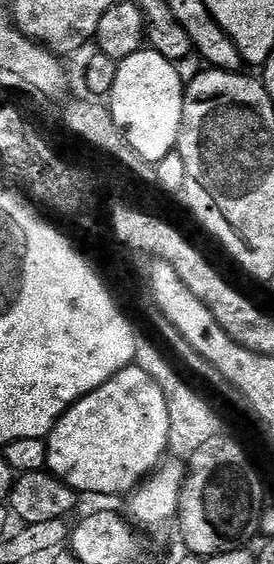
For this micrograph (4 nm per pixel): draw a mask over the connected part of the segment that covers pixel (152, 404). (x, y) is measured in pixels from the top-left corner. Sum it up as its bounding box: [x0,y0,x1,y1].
[46,364,170,495]

